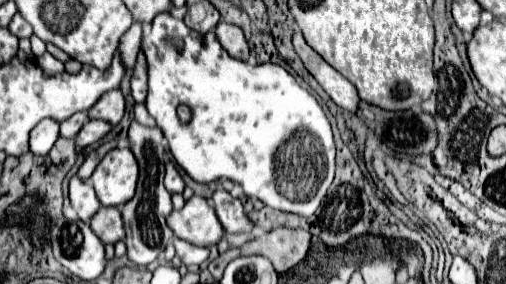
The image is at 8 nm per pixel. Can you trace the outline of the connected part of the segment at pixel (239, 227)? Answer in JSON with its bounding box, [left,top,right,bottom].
[210,189,255,234]

